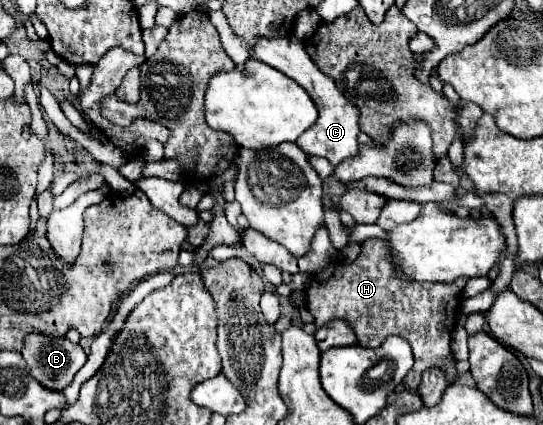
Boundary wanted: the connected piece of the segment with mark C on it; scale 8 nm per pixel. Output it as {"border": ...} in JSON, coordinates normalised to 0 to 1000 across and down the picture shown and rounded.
{"border":[[[529,87],[525,92],[473,92],[470,111],[462,111],[462,134],[506,158],[517,172],[525,172],[529,181],[547,191],[573,224],[576,242],[587,256],[587,280],[543,336],[554,351],[562,351],[562,360],[599,369],[610,388],[621,388],[632,374],[657,365],[657,355],[661,355],[661,336],[657,336],[661,256],[643,233],[635,233],[635,224],[617,205],[613,186],[606,186],[599,172],[591,172],[584,162],[584,153],[565,129],[562,111],[554,111],[554,106],[558,101],[547,87],[536,87],[536,92],[529,92]]]}

